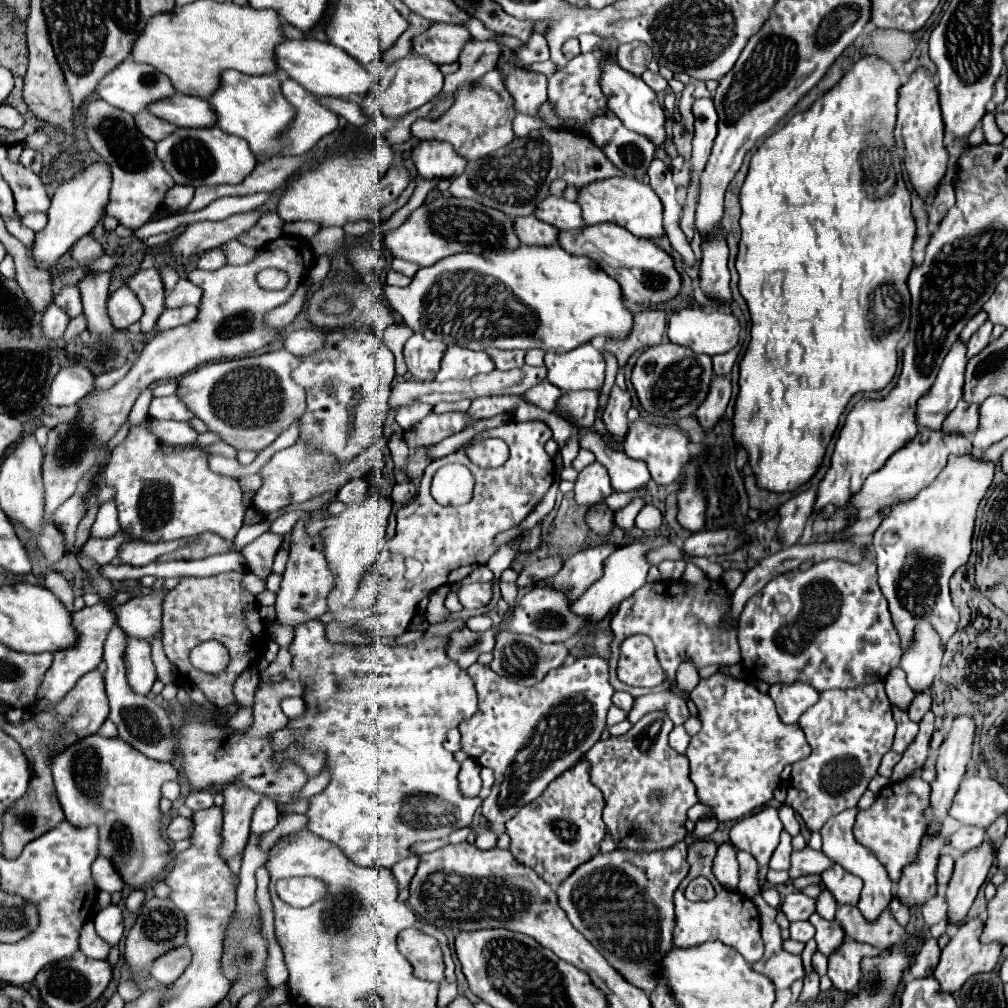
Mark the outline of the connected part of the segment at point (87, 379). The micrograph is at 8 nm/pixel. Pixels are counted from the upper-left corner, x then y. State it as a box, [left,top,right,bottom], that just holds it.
[49,366,95,406]

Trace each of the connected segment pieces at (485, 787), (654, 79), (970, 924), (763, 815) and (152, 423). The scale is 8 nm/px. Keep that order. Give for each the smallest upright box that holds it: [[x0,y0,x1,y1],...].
[[479,767,495,800],[641,70,667,92],[933,918,1003,992],[731,806,783,878],[149,418,199,446]]

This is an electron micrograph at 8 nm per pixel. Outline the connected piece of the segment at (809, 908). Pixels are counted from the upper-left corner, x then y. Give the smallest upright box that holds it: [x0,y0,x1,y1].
[781,892,815,922]

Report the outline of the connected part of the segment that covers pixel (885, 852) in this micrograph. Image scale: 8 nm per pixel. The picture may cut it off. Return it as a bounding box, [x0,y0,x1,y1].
[853,774,929,882]

